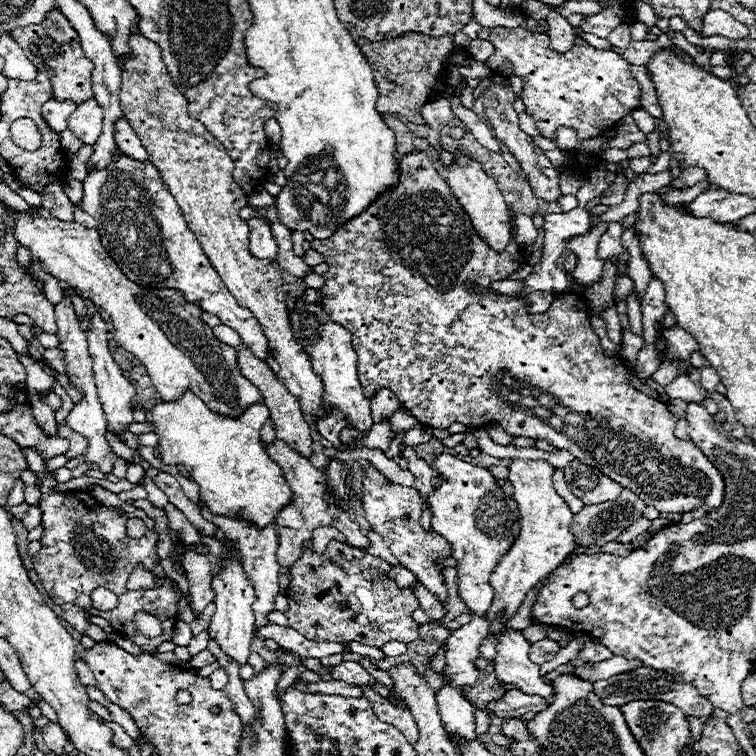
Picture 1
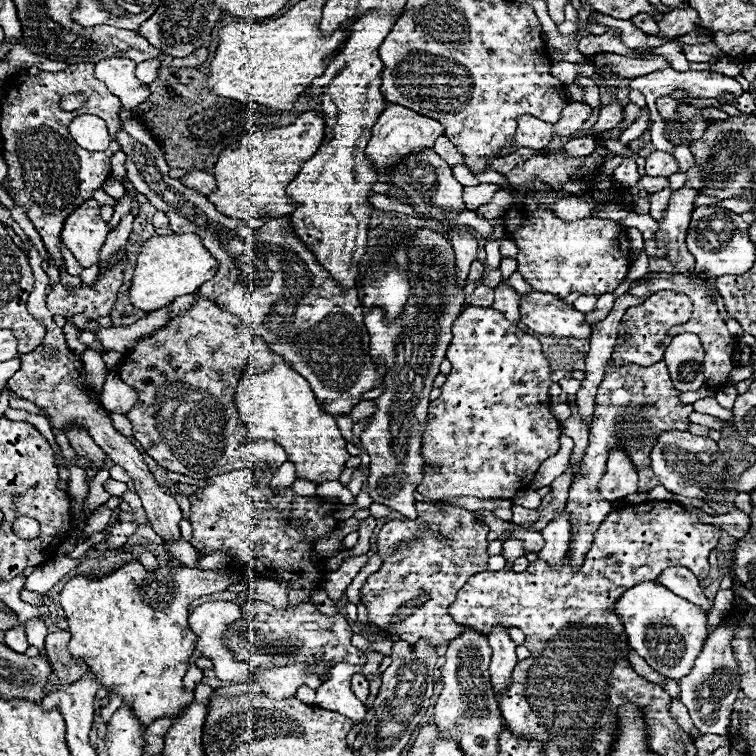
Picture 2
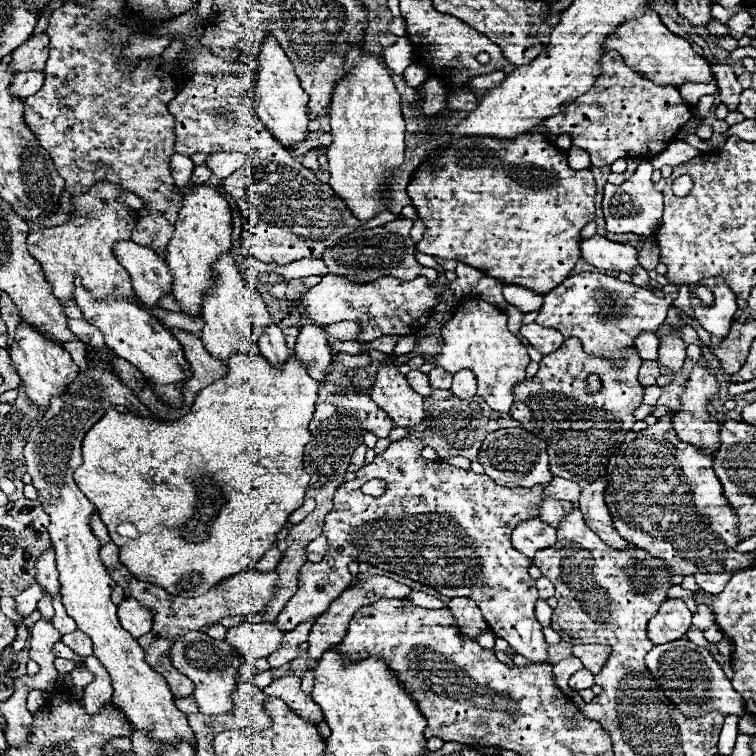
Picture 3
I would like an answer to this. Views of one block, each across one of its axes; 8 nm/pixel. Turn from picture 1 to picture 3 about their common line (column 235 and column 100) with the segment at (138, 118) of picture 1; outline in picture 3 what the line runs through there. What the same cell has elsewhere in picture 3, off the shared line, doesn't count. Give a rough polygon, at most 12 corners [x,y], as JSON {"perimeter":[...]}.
{"perimeter":[[96,182],[64,224],[28,234],[56,298],[136,298],[114,256],[132,240],[126,190]]}

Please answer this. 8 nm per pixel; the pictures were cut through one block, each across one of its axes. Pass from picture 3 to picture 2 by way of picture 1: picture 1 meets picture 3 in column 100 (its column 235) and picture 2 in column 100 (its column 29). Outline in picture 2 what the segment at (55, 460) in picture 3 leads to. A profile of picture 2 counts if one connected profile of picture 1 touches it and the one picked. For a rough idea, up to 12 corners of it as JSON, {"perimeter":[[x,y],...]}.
{"perimeter":[[90,198],[64,220],[60,238],[80,266],[98,262],[112,228]]}

